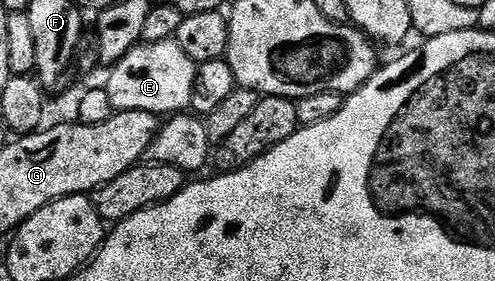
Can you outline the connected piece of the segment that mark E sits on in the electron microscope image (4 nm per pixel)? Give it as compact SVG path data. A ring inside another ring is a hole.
M175 39L138 44L117 65L111 66L112 82L107 82L106 88L113 110L150 111L157 115L185 112L192 103L197 68Z

